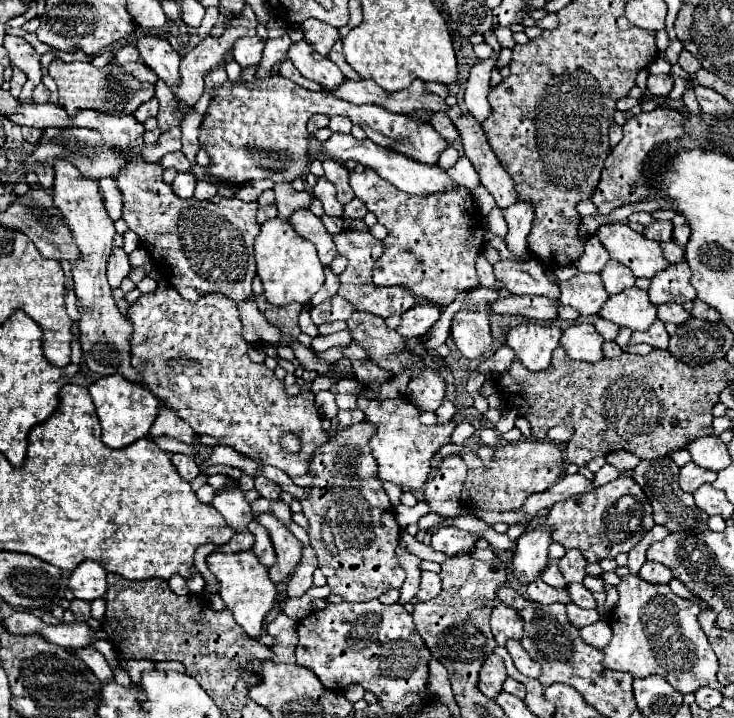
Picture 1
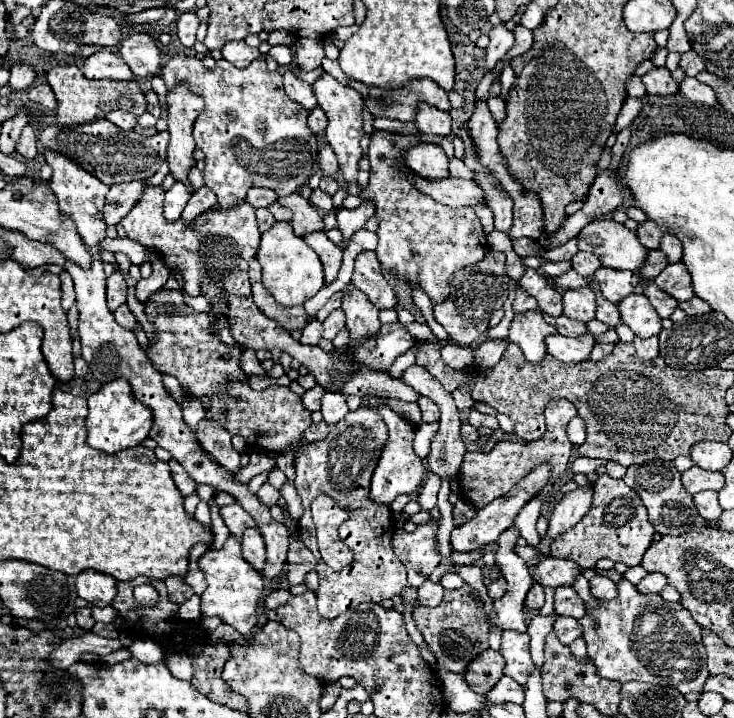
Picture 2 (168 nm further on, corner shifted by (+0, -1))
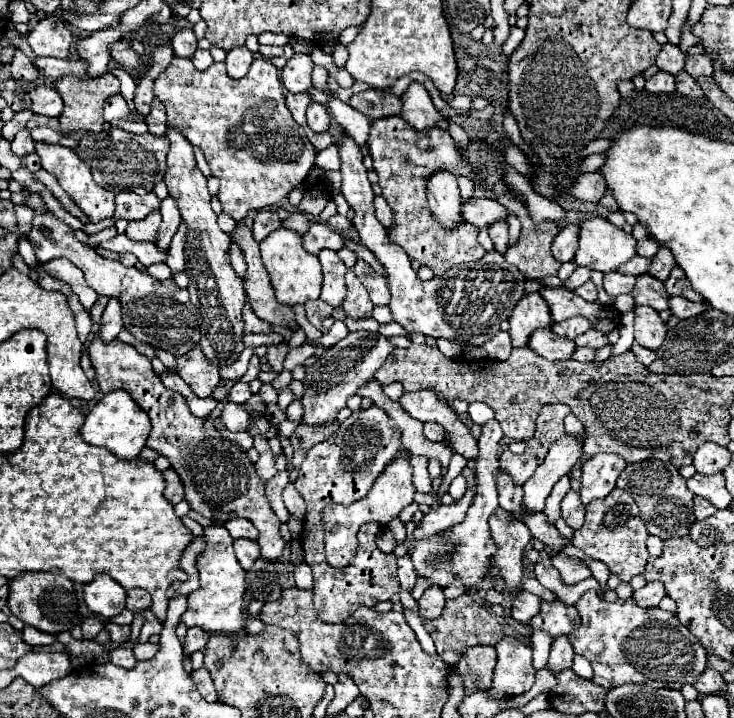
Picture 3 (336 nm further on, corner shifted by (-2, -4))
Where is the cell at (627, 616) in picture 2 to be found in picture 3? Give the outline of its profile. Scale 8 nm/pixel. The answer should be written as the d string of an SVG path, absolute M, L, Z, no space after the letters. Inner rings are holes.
M587 591L575 603L581 617L581 625L569 635L573 651L583 655L591 667L591 681L611 689L625 683L643 683L651 687L681 689L685 683L693 683L697 675L707 667L707 655L699 641L683 627L675 613L659 607L643 609L633 599L617 599L607 603L597 597L597 591Z

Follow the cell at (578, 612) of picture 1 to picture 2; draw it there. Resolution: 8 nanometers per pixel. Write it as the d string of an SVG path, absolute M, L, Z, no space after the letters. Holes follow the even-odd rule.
M559 616L559 618L555 620L553 630L557 632L557 638L559 638L563 644L571 644L571 642L573 642L575 638L579 638L581 632L583 632L579 620L575 620L575 618L571 618L571 616Z

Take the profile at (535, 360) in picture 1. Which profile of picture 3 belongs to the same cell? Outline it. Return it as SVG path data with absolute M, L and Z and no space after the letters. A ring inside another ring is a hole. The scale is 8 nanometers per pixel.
M533 291L521 297L521 301L517 303L517 307L509 317L509 325L511 325L509 335L511 335L513 347L525 347L531 331L551 325L549 305L539 295L539 291Z

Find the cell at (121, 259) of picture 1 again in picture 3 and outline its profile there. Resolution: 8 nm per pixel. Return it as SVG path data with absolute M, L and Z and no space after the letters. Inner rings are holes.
M109 299L105 311L103 311L103 319L101 319L101 339L105 343L111 343L113 339L117 339L119 331L123 329L123 319L121 319L121 307L117 299Z

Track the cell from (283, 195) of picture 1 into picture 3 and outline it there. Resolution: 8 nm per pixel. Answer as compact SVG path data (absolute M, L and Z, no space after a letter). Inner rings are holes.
M311 223L307 235L303 235L303 245L311 255L319 255L323 249L339 251L345 247L345 237L331 231L325 223Z

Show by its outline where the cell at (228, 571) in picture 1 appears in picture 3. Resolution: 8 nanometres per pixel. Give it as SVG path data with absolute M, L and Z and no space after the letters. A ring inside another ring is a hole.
M223 525L205 527L205 549L197 555L197 571L201 587L187 597L187 611L181 621L187 627L201 627L215 633L241 633L245 629L245 571L233 553L233 539Z

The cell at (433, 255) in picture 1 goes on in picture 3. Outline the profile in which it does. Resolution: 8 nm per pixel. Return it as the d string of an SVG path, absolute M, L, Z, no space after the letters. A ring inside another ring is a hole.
M397 115L371 119L371 127L373 129L367 139L369 155L373 159L373 169L379 175L383 197L395 217L395 229L389 229L391 239L405 249L409 259L417 259L421 265L431 267L435 275L443 275L447 269L463 261L479 261L485 255L485 249L477 243L477 227L465 223L455 231L439 231L439 227L435 227L435 219L431 219L431 211L427 211L425 185L433 173L449 171L455 177L497 177L499 189L505 189L501 165L501 161L505 161L503 151L493 145L497 149L497 157L493 157L493 153L489 153L491 143L485 139L471 139L467 149L457 149L447 129L427 127L417 131Z

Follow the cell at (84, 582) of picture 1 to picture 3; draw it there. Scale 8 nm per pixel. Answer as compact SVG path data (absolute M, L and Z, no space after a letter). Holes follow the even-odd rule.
M99 573L85 585L87 607L103 617L117 617L125 609L125 589L105 573Z

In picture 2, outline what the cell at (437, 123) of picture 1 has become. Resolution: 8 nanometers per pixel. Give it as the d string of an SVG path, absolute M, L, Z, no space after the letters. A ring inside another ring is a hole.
M421 104L421 108L417 108L415 124L417 124L419 132L423 132L423 134L435 134L435 136L449 136L451 134L449 112L433 108L431 104Z

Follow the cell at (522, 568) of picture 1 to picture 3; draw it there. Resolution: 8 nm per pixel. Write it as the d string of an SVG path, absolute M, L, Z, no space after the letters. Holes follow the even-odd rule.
M597 453L589 457L581 465L583 489L579 495L581 495L583 505L587 505L591 499L607 497L611 489L615 489L615 481L625 469L625 465L627 463L615 453Z

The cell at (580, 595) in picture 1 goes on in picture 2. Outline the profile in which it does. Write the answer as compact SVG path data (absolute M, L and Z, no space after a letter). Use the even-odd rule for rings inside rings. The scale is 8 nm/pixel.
M565 586L565 588L557 588L555 590L555 612L559 616L573 616L573 618L583 618L587 608L583 604L583 600L577 596L573 586Z

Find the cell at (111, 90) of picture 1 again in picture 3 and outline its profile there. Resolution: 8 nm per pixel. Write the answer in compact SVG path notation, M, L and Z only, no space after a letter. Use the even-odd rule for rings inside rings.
M105 73L103 77L97 79L77 79L77 77L63 77L57 83L57 91L63 97L65 109L59 117L61 131L71 133L71 131L89 131L89 133L101 133L103 131L103 103L107 97L119 93L119 81L113 73Z

